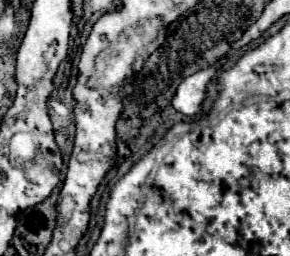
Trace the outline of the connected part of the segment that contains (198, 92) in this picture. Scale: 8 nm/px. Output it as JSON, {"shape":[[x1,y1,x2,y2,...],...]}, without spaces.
{"shape":[[216,63,215,67,213,64,208,69,194,73,178,85,178,89,172,97,172,105,176,111,180,111,182,115,188,115,188,117,192,117,200,111,200,105,202,105,204,95,206,95,206,85,214,77,214,73,220,70,220,64]]}

